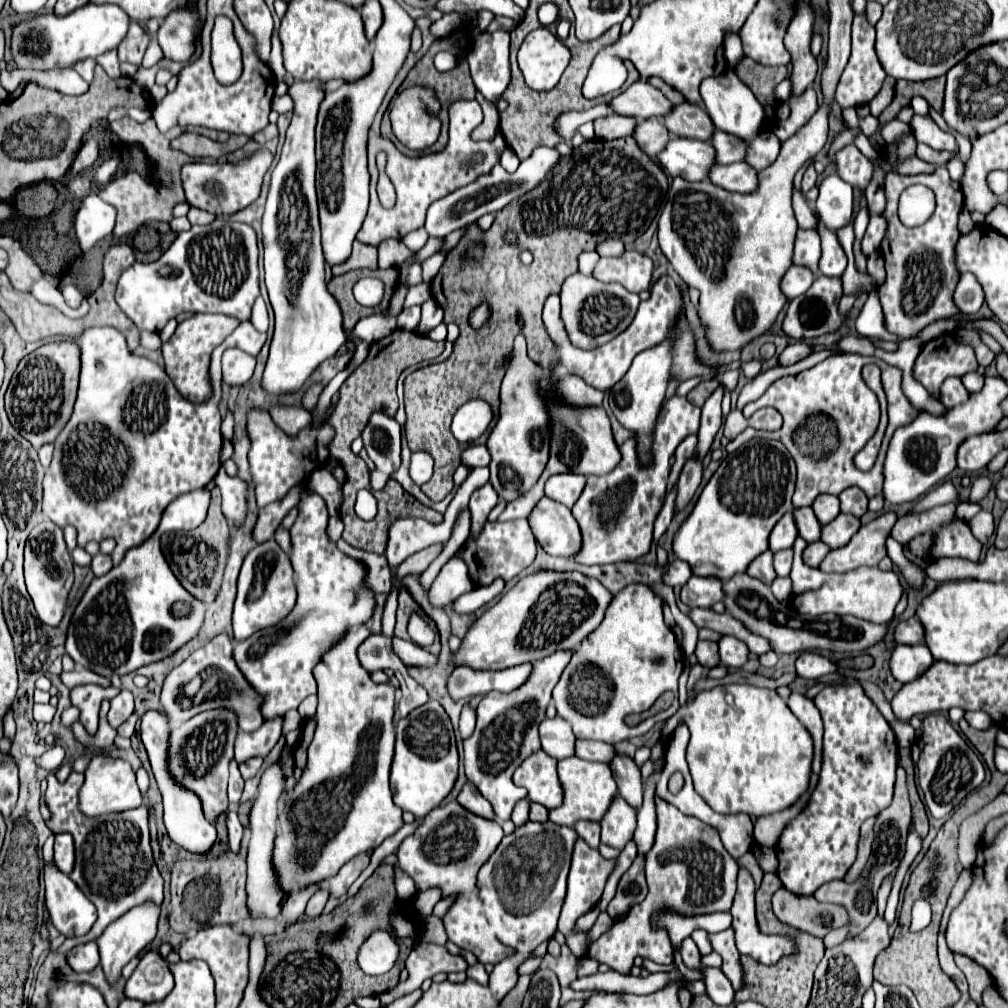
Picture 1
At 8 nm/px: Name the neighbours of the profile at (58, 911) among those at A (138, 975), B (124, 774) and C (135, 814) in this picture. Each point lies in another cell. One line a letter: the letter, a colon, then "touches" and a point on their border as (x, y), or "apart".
A: apart
B: apart
C: touches (90, 902)

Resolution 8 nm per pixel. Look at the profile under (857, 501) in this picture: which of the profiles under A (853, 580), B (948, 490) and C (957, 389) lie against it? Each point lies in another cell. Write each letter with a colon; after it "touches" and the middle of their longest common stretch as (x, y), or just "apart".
A: apart
B: apart
C: apart

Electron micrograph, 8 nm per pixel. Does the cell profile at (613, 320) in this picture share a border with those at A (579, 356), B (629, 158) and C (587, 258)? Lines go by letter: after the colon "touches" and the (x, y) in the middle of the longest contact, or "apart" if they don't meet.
A: touches (598, 345)
B: touches (564, 280)
C: touches (584, 273)

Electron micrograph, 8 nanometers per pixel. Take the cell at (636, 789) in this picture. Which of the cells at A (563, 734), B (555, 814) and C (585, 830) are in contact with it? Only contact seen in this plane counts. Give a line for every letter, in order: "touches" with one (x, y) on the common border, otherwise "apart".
A: apart
B: touches (613, 778)
C: apart

